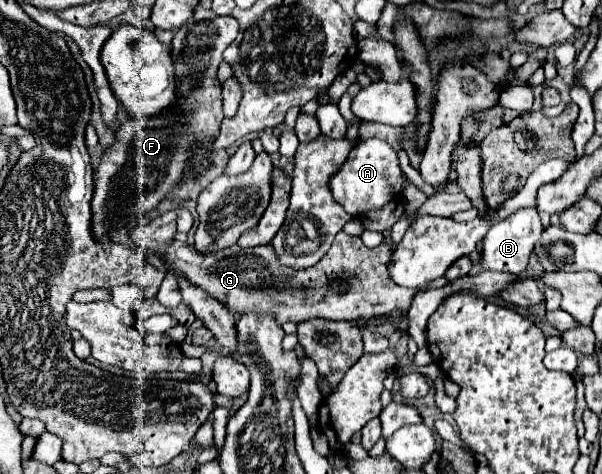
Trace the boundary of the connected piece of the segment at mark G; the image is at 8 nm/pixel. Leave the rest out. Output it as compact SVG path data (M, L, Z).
M344 231L336 235L336 241L322 261L296 273L278 263L272 245L252 247L246 251L232 245L218 253L198 253L192 245L174 240L166 249L164 259L172 271L182 273L190 283L226 303L234 315L274 313L280 319L278 323L300 323L312 317L334 321L354 321L358 317L370 319L390 311L408 309L416 295L416 289L398 287L388 277L390 247L386 243L368 249L360 237L346 235Z

